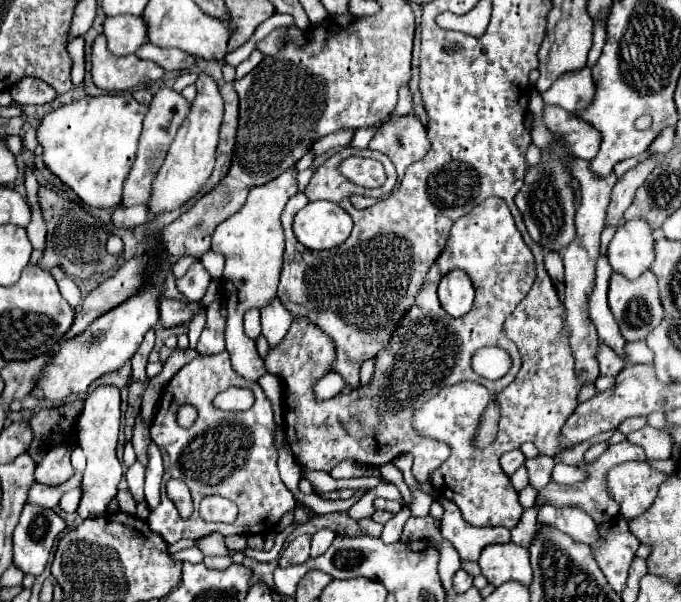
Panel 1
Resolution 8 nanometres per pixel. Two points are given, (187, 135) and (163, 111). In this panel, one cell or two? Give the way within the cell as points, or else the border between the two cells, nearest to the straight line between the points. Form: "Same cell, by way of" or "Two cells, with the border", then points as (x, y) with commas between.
Two cells, with the border (147, 204), (148, 200), (151, 199), (152, 182), (164, 163), (180, 126), (188, 118), (192, 103)

